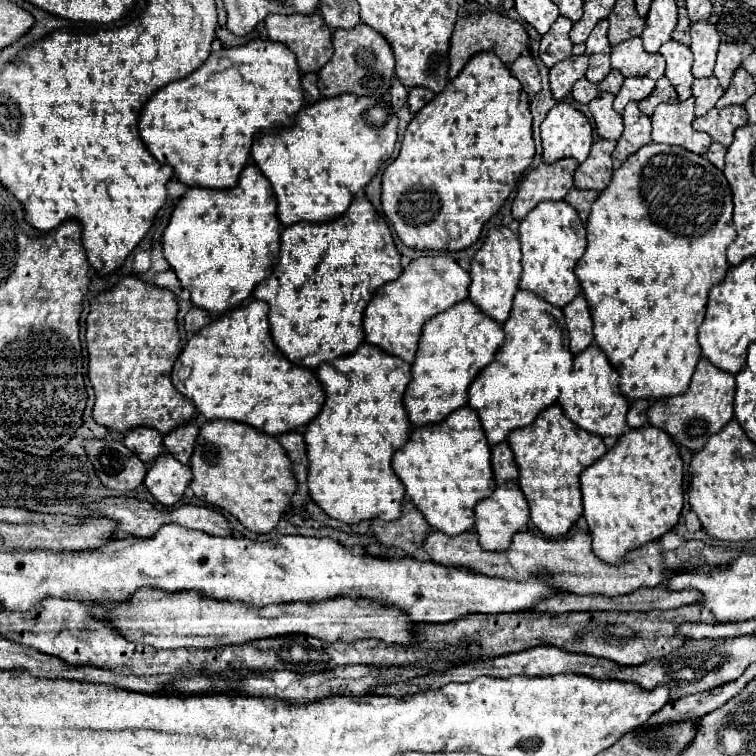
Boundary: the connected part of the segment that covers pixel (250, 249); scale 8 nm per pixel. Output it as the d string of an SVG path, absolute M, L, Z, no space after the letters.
M247 164L235 188L189 188L175 206L161 244L171 270L181 280L181 286L191 292L191 302L207 312L223 314L237 308L253 292L253 288L271 274L279 260L279 234L281 222L277 218L277 204L271 184L255 164Z

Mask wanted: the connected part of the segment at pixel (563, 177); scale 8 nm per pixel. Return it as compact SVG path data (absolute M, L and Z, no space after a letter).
M561 158L553 164L541 164L531 170L519 184L513 200L513 218L523 220L543 200L563 200L573 188L575 158Z

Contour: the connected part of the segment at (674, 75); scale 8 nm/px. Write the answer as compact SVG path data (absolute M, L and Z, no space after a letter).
M677 40L665 42L659 52L667 60L665 76L671 80L673 88L677 90L679 100L687 100L691 96L691 82L693 82L693 74L691 74L693 52L689 50L689 46L679 44Z

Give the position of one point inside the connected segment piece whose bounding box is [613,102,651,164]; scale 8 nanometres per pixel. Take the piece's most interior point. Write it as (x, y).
(637, 133)

